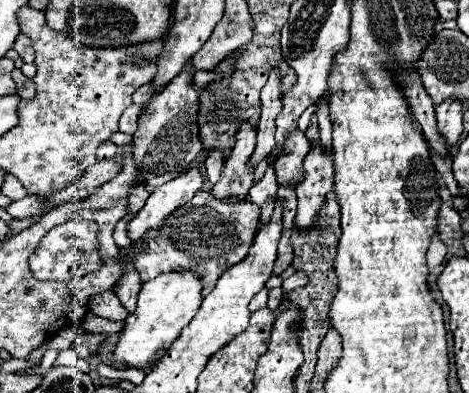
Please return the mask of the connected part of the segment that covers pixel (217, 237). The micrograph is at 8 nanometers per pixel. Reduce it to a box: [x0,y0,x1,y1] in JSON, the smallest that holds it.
[118,192,260,296]

